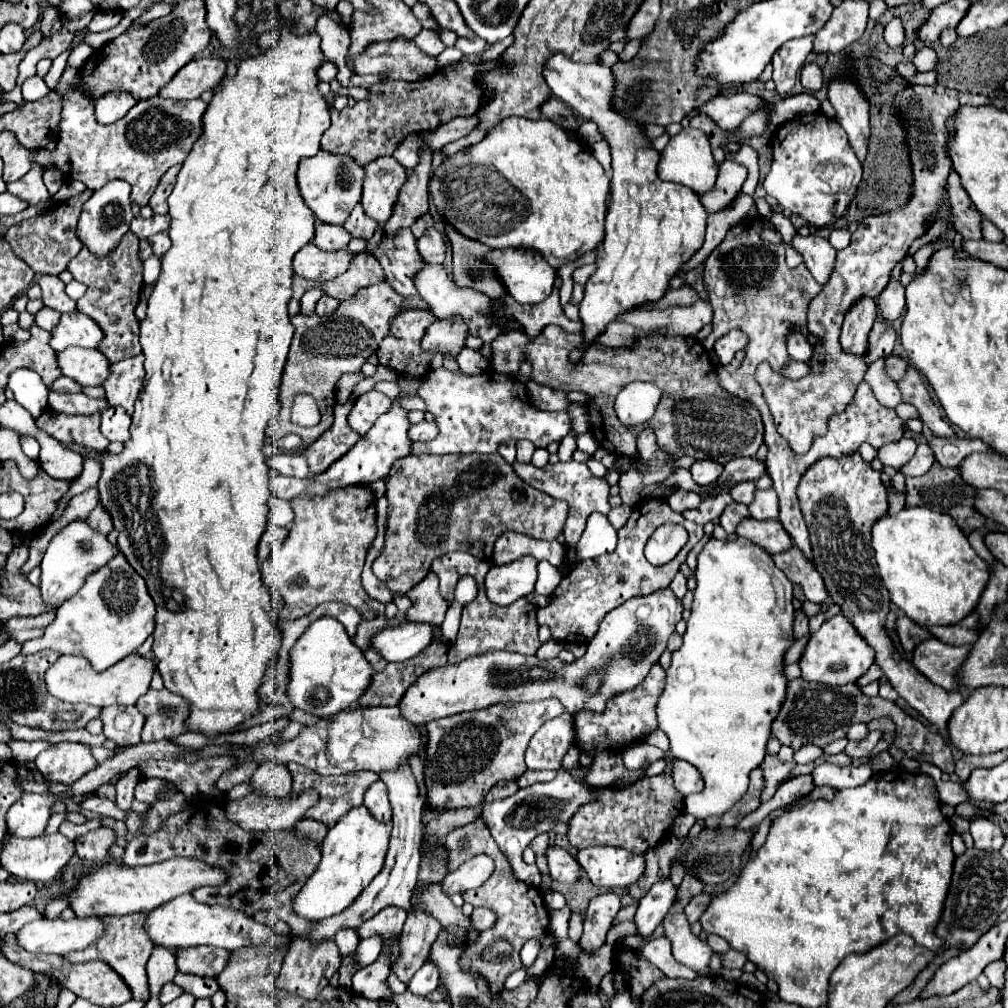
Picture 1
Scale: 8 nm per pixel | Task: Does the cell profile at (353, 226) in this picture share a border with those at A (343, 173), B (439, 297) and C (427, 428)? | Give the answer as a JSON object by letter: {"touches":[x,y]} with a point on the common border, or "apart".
{"A":{"touches":[350,213]},"B":"apart","C":"apart"}

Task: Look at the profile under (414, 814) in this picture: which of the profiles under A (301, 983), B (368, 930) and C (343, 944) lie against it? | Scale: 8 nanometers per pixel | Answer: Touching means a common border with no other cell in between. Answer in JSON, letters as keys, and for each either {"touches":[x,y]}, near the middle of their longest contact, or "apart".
{"A":{"touches":[317,943]},"B":{"touches":[381,910]},"C":{"touches":[344,928]}}

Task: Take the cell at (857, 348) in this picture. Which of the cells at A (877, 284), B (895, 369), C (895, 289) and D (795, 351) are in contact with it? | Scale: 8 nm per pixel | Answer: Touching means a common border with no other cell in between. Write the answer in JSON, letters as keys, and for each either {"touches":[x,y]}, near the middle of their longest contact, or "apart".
{"A":{"touches":[842,324]},"B":"apart","C":{"touches":[877,307]},"D":"apart"}

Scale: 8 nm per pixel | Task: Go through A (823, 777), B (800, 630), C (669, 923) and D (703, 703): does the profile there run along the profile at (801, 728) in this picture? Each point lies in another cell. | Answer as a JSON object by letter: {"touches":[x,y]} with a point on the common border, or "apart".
{"A":"apart","B":"apart","C":"apart","D":{"touches":[779,709]}}

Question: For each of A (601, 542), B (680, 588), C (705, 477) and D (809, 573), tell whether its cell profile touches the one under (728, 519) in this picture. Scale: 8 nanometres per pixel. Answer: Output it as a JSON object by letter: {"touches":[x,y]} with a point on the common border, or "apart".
{"A":"apart","B":"apart","C":"apart","D":"apart"}

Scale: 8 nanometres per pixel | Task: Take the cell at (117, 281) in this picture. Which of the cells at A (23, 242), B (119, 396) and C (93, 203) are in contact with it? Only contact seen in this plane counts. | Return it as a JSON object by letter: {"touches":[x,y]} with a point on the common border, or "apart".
{"A":{"touches":[74,256]},"B":{"touches":[129,357]},"C":{"touches":[109,253]}}

